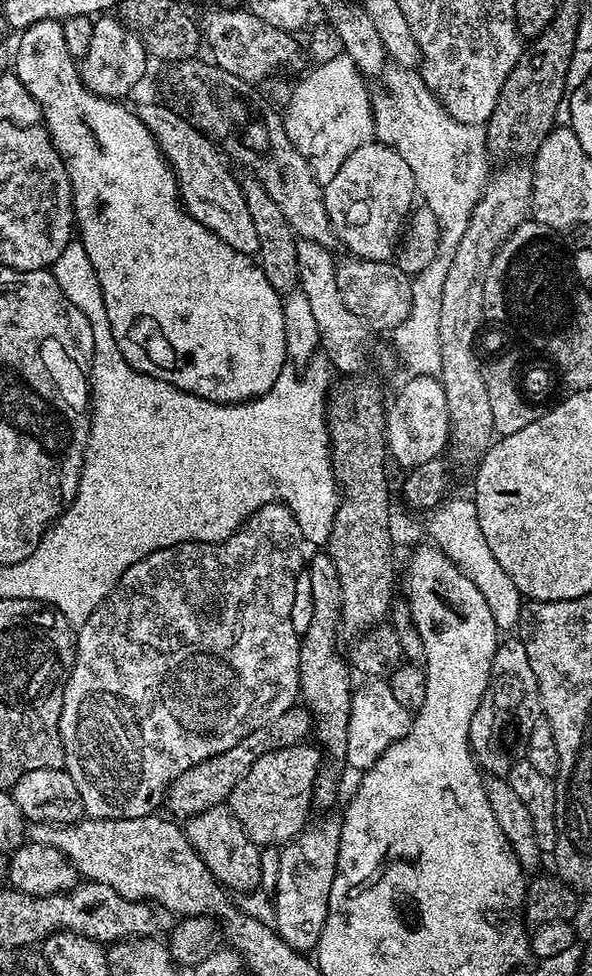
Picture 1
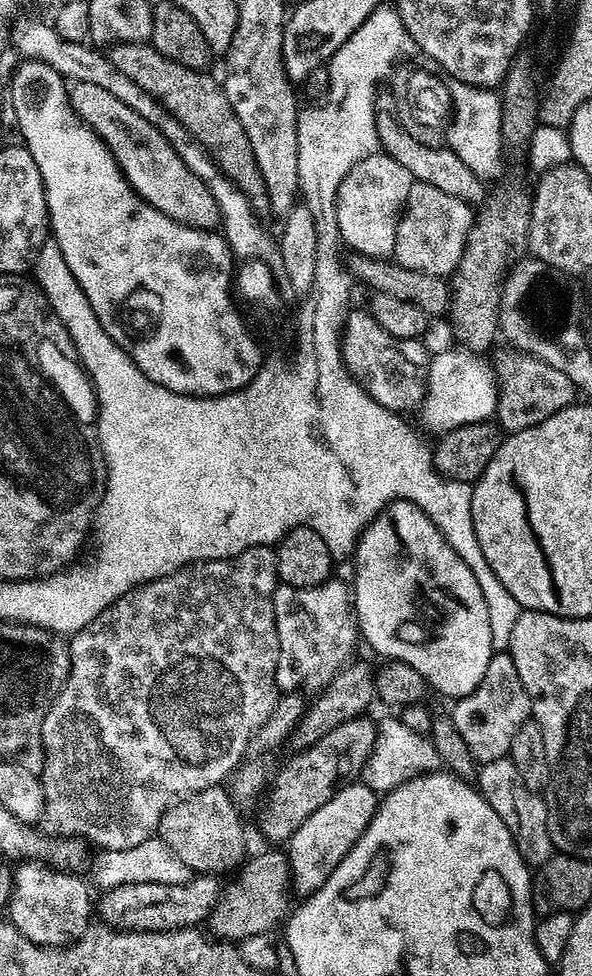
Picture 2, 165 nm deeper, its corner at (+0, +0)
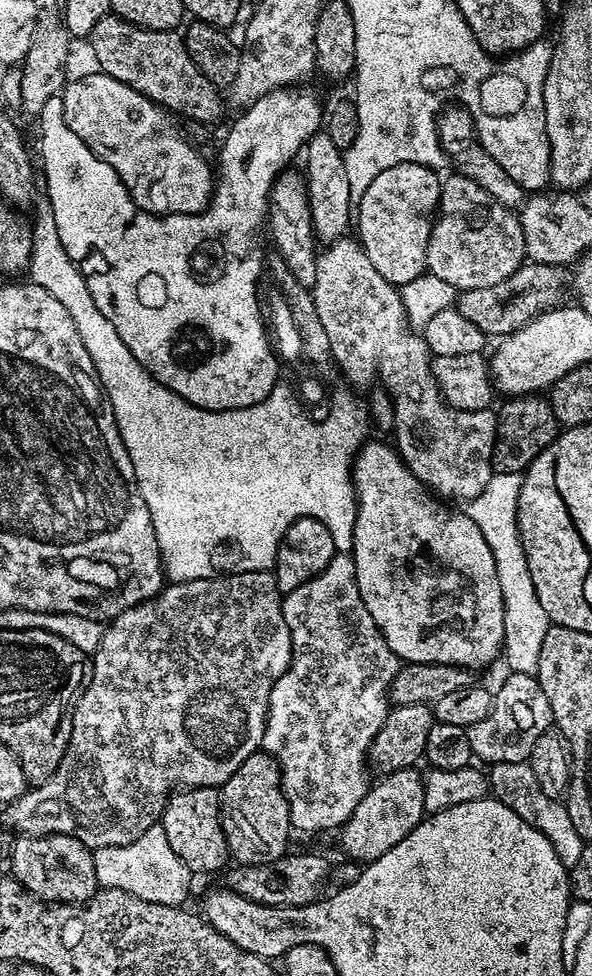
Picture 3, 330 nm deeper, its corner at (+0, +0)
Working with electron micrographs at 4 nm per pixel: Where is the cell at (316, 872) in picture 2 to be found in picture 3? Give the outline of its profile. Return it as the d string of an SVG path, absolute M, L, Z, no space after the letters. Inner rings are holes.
M415 767L403 768L397 772L390 772L379 777L380 781L373 783L369 787L368 793L362 798L362 802L358 802L358 806L354 806L354 812L350 814L348 820L344 821L339 829L340 844L348 851L347 855L357 862L371 862L378 859L382 854L386 854L386 850L390 850L398 842L402 842L402 838L406 838L406 834L413 832L420 821L424 819L426 813L424 811L424 782L421 773Z

